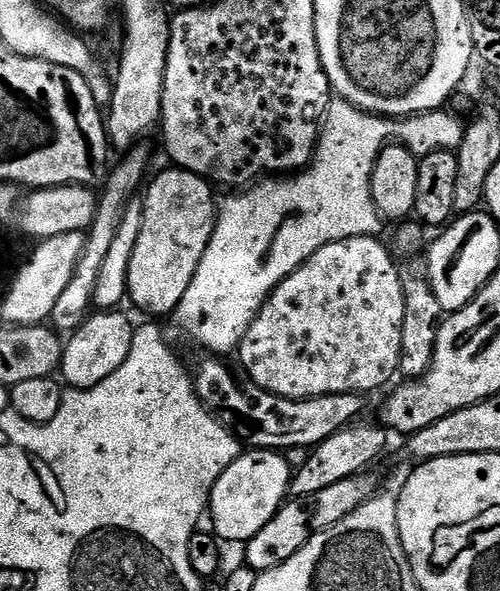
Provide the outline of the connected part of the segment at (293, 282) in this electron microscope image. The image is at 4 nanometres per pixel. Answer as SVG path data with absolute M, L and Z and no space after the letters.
M356 235L350 239L343 241L335 241L323 245L323 249L319 249L314 253L306 263L302 263L299 269L295 269L277 288L270 293L269 299L257 312L257 320L247 329L247 333L241 338L239 348L240 366L243 368L244 374L251 381L255 381L255 385L259 385L265 391L275 393L279 397L287 397L288 399L310 399L311 397L319 397L320 395L330 395L331 393L370 393L376 387L381 387L388 381L392 375L398 374L397 362L399 361L399 349L403 345L403 313L405 312L405 294L403 293L403 285L401 284L402 272L397 271L398 260L395 258L394 252L381 244L380 238L372 235Z

